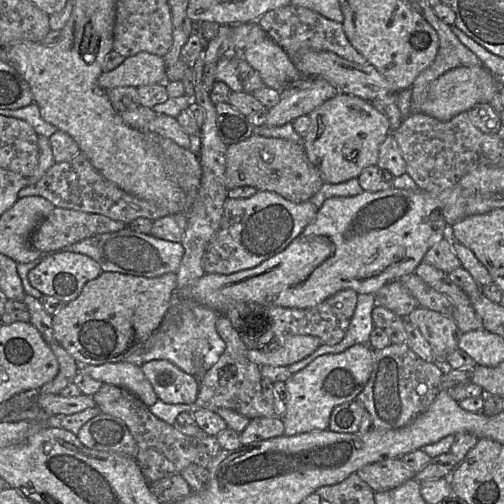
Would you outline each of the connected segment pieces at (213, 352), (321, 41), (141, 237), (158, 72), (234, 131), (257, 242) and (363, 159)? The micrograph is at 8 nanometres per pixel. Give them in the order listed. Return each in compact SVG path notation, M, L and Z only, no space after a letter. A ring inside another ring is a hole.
M172 299L172 305L160 326L144 342L144 355L131 354L126 361L141 365L151 360L166 359L184 372L198 378L214 365L225 350L225 342L216 328L219 313L194 300Z
M293 5L276 8L262 15L257 24L284 50L293 64L309 51L328 51L350 62L361 65L367 63L366 59L349 42L342 23L330 20L308 8Z
M129 225L116 232L88 237L66 246L62 250L78 252L91 257L100 265L103 272L119 272L148 278L177 272L184 254L181 242L159 239L150 234L136 231Z
M140 52L125 60L111 71L103 71L99 85L106 91L116 87L141 87L166 82L164 57Z
M227 102L215 104L217 130L220 139L227 145L235 144L254 135L254 126L248 118Z
M258 191L249 198L226 198L220 226L207 245L202 257L205 273L229 275L253 268L283 251L316 217L318 209L310 200L291 202L271 191Z
M338 92L308 115L311 123L302 143L309 161L318 169L324 182L339 184L357 178L369 166L378 161L380 145L390 133L390 123L386 116L373 107L371 102L359 97Z

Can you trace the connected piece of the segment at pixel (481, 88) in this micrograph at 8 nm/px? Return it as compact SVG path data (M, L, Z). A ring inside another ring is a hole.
M483 65L451 69L433 82L426 99L419 107L419 113L448 121L461 112L468 112L479 103L490 103L493 96L500 91L500 84L500 79Z

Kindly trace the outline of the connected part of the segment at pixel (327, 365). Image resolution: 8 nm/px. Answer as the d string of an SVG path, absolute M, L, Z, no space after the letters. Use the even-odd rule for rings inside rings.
M356 344L337 354L317 357L285 381L287 397L283 405L284 435L294 436L312 430L326 430L332 410L354 400L366 385L373 370L373 348Z

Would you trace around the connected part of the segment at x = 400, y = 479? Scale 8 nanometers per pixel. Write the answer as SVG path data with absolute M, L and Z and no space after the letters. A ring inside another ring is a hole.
M400 458L385 459L365 465L356 473L374 492L396 488L414 478L416 474Z

